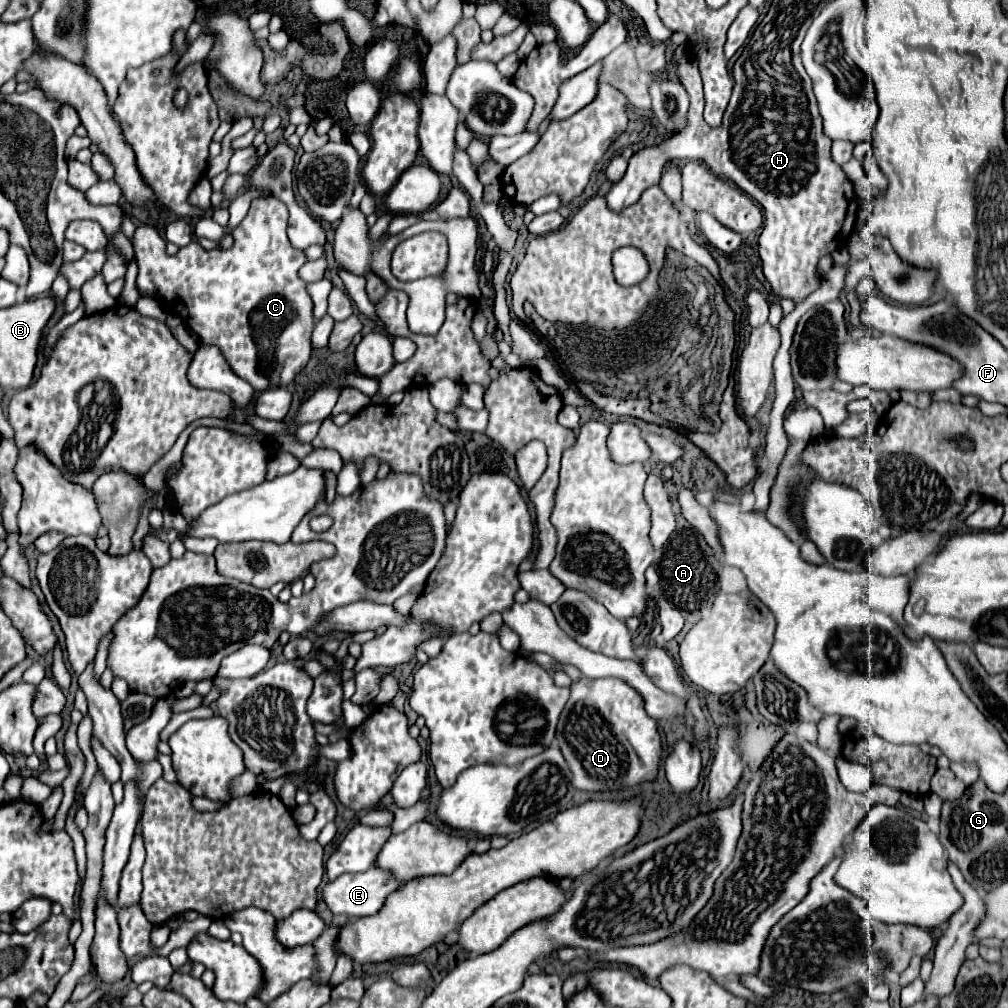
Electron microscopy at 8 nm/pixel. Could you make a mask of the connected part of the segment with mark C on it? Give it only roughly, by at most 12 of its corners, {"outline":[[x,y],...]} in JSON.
{"outline":[[251,202],[229,250],[133,242],[167,300],[255,392],[311,356],[313,300],[285,204]]}

